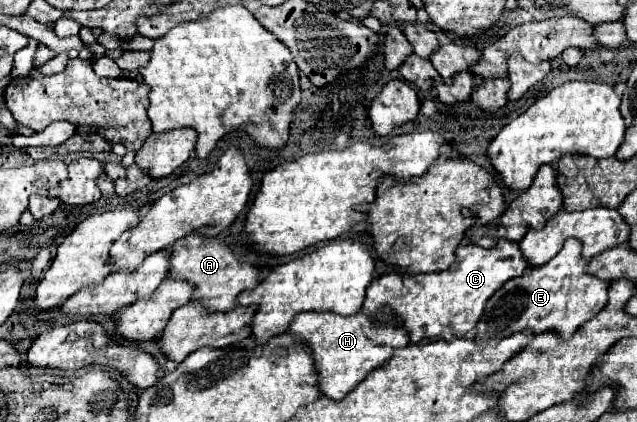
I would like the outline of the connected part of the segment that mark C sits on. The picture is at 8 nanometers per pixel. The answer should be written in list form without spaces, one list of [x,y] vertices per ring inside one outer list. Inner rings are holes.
[[[500,240],[490,250],[484,250],[470,242],[460,244],[456,248],[456,262],[444,272],[414,274],[414,276],[406,272],[392,272],[372,280],[366,290],[366,300],[362,310],[366,314],[372,314],[372,322],[376,322],[388,304],[394,318],[404,328],[408,328],[410,344],[416,344],[424,338],[436,338],[446,328],[450,328],[456,336],[466,336],[470,330],[474,330],[488,298],[500,286],[504,286],[504,282],[520,276],[526,268],[528,262],[522,256],[518,244],[512,244],[508,240],[504,242]]]

